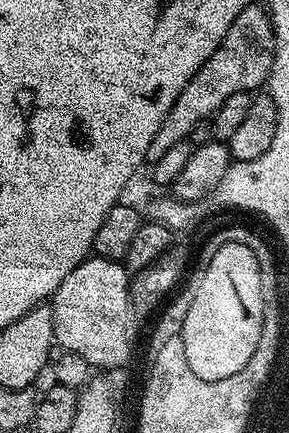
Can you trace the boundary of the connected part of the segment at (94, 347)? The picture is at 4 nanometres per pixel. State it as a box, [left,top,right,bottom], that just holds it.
[50,256,138,372]

